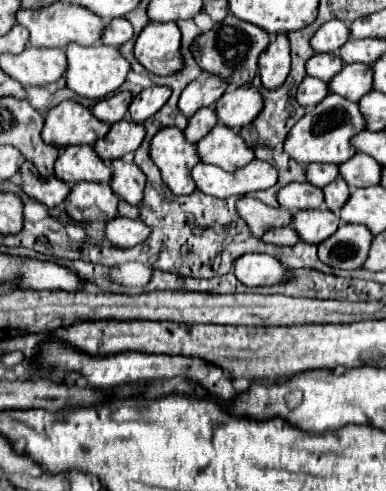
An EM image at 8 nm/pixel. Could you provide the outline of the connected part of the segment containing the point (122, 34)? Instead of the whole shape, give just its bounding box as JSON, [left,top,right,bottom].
[101,17,133,47]

